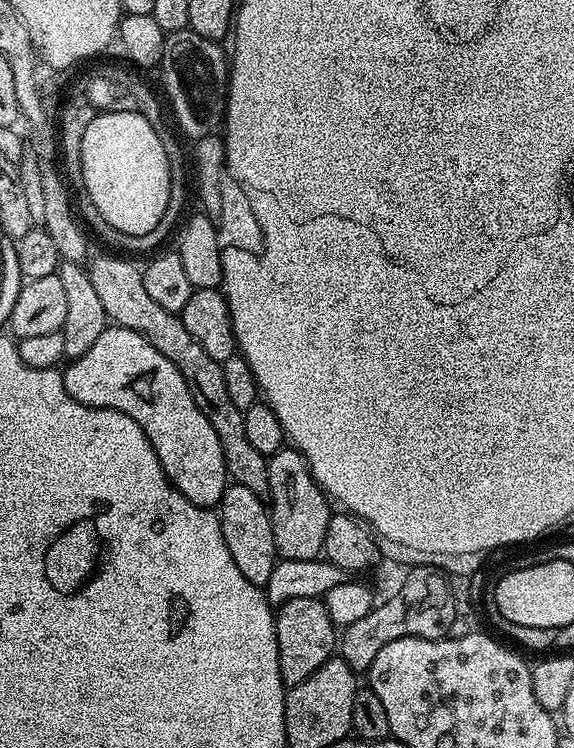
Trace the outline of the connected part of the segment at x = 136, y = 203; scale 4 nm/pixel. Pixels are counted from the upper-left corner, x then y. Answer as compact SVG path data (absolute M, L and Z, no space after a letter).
M101 112L93 115L86 126L86 134L82 134L80 161L82 162L82 178L84 179L86 190L94 202L94 206L99 206L100 212L104 216L108 216L108 220L112 220L112 224L116 224L116 228L124 228L124 232L144 232L144 228L152 228L152 224L156 224L156 220L160 220L163 215L169 215L168 203L170 202L171 188L170 166L167 162L166 150L163 149L160 135L161 133L158 131L157 125L151 124L146 118L136 112Z

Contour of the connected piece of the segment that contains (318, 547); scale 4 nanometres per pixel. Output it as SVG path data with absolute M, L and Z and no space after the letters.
M285 446L274 455L267 457L268 461L268 495L267 499L270 501L270 515L272 517L272 529L274 530L274 542L276 543L277 553L285 560L314 560L323 553L324 539L326 538L326 526L330 522L330 518L334 515L333 509L328 509L330 505L329 497L320 489L320 484L312 477L312 472L308 468L308 463L304 460L304 455L297 452L295 447Z

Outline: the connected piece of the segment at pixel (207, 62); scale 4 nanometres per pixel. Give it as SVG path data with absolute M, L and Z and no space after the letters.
M191 30L169 32L164 38L164 53L158 72L164 75L164 88L180 128L191 138L211 136L225 123L230 87L230 60L219 43L202 38Z

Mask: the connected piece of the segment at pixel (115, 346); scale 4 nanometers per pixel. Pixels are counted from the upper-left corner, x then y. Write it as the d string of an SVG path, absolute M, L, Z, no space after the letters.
M109 326L86 354L67 366L62 379L70 398L91 408L118 410L134 418L150 438L150 446L154 446L172 487L199 508L215 509L219 505L230 483L222 442L218 442L214 426L206 422L206 414L190 398L186 382L170 358L158 354L142 334Z

